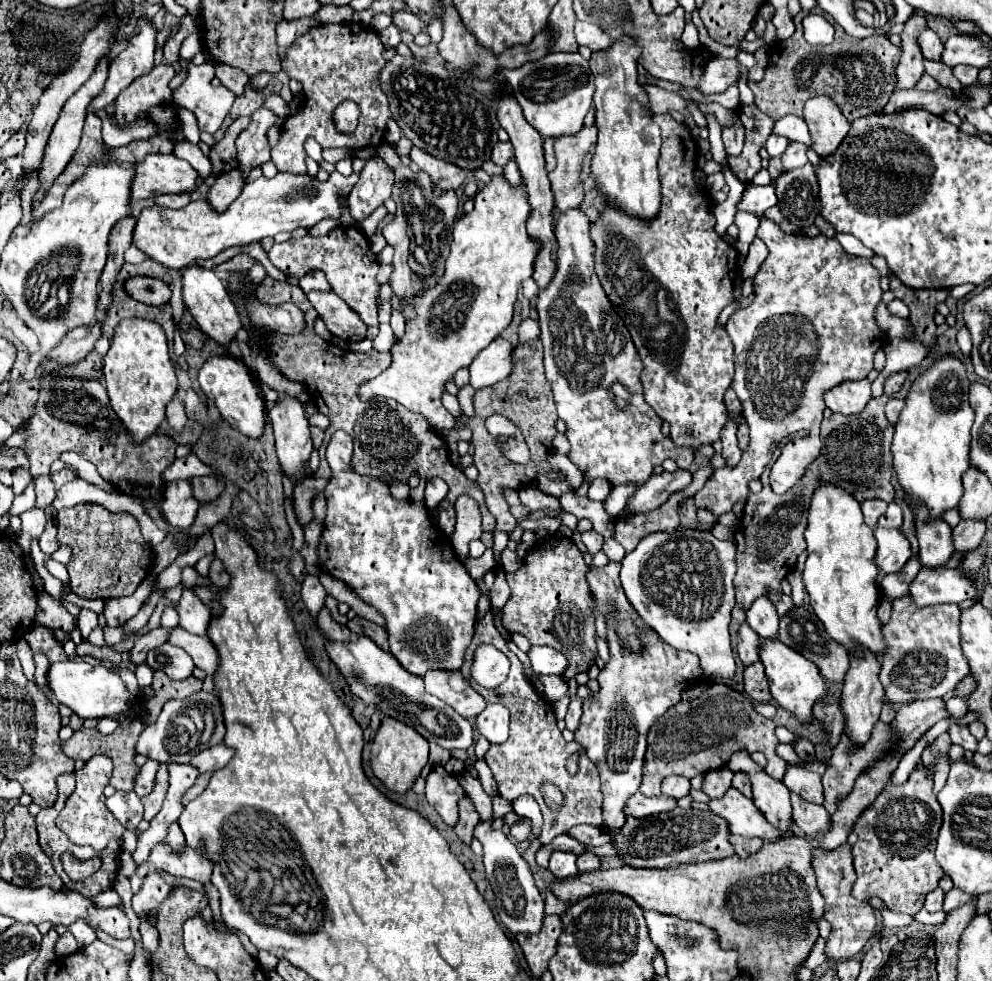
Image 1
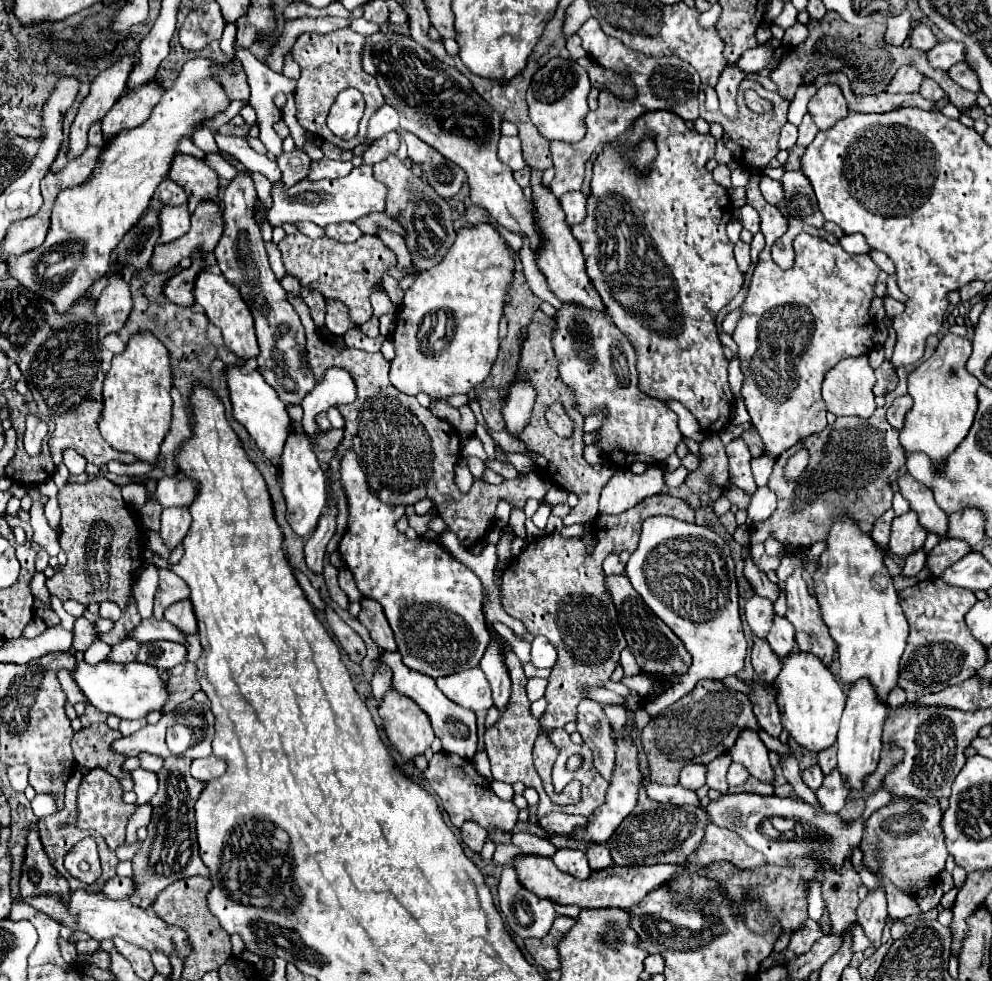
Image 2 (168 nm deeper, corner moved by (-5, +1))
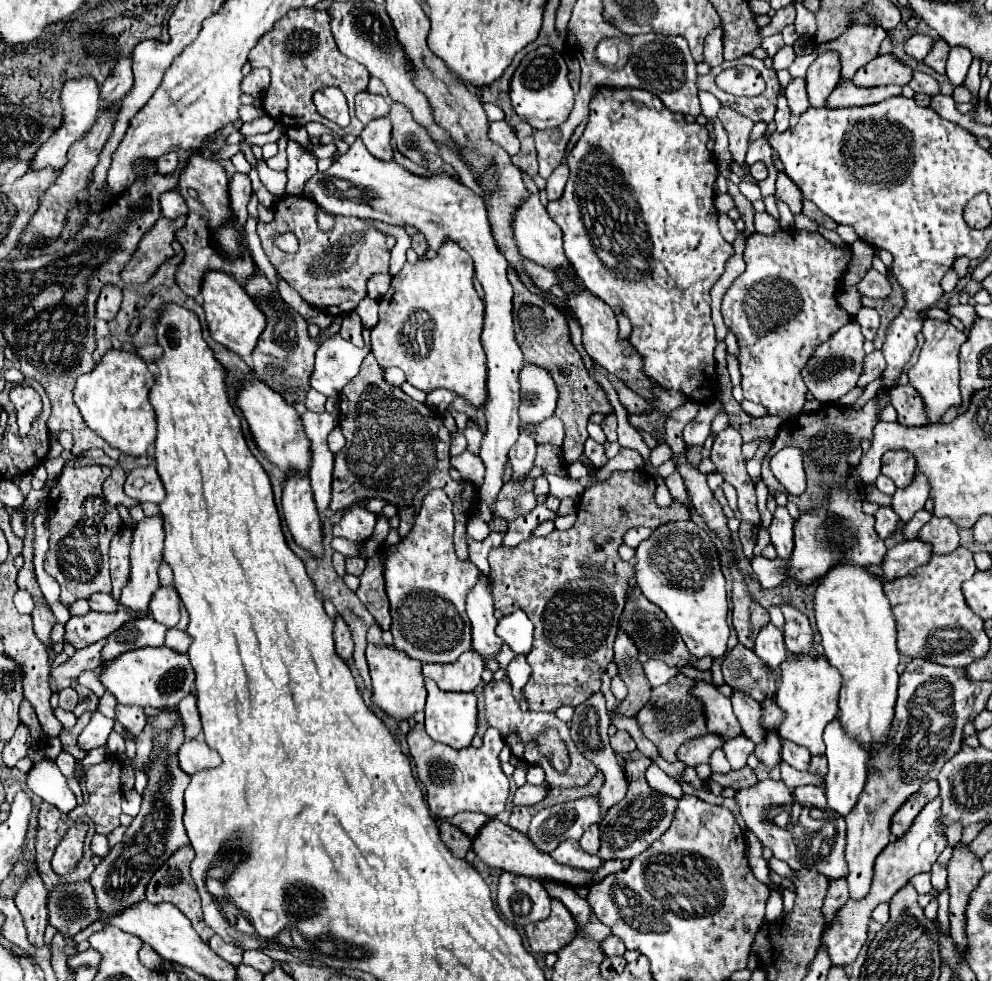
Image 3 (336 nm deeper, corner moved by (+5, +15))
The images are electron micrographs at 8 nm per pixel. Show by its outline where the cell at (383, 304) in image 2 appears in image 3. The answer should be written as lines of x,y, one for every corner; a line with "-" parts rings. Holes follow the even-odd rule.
365,296
365,300
357,306
357,314
361,316
363,328
373,328
377,324
377,300

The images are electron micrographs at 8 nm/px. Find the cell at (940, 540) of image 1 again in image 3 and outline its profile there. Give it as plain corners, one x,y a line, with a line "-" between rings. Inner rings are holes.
889,450
881,458
881,472
895,480
897,488
905,488
915,472
915,456
909,450

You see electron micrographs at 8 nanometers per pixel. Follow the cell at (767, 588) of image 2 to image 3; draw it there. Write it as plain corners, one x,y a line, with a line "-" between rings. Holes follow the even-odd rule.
727,426
723,432
717,434
713,448
711,448
711,462
715,464
717,472
723,476
725,482
729,482
735,490
737,490
737,498
739,498
739,510
741,510
741,528
739,528
739,538
745,550
747,558
753,558
753,548
755,548
755,538
757,538
757,524
759,524
759,512
757,512
757,498
755,498
755,486
747,474
745,468
745,456
741,454
741,436
735,428

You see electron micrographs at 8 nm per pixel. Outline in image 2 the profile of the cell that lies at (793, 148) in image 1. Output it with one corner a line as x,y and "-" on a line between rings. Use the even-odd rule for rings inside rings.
807,114
805,118
803,118
803,122
801,122
801,126
799,126
799,140
797,140
797,146
799,148
807,148
811,142
813,142
813,138
817,136
817,126
815,126
815,122
811,122
811,116

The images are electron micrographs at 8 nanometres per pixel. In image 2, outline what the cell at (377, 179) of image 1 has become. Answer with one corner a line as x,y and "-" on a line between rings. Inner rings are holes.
389,132
389,134
377,138
377,140
369,146
369,150
363,154
363,162
369,164
369,166
373,166
373,164
385,160
387,156
395,154
397,148
399,148
399,136
397,136
397,132

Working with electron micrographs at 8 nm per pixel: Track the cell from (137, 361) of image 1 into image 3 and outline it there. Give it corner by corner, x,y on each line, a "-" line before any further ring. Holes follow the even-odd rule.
109,350
93,372
79,376
75,386
75,402
89,424
109,446
121,450
127,456
145,456
155,442
155,410
149,404
149,388
153,386
153,374
145,360
135,352

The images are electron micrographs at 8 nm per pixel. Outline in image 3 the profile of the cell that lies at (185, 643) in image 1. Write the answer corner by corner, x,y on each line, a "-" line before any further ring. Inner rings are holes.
119,608
113,614
103,612
89,612
85,616
73,616
65,624
65,636
63,642
71,644
75,650
85,648
89,644
95,644
97,640
103,640
113,632
113,628
119,628
125,620
131,620
131,616

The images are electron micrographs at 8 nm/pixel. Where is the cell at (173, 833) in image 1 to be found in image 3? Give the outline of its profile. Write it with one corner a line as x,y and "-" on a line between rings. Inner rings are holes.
175,756
169,760
169,764
165,764
165,768
157,768
157,772
153,772
153,766
149,764
147,778
149,784
143,794
141,812
127,826
123,840
109,850
109,854
91,874
97,904
109,916
141,902
145,898
147,882
151,880
153,872
169,858
169,852
175,852
181,844
189,844
183,828
183,792
191,778
181,772

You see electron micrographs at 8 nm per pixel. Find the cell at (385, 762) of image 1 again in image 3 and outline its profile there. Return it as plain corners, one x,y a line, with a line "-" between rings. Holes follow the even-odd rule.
367,646
367,662
371,670
373,680
373,702
383,708
389,716
395,720
407,720
415,712
423,710
427,690
425,690
425,678
421,674
421,662
409,658
405,652
399,652
395,646

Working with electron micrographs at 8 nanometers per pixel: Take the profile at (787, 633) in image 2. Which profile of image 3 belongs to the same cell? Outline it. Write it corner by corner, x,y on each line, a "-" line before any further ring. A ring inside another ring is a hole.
767,624
763,632
757,636
753,652
765,662
769,670
777,670
779,664
787,658
785,644
783,644
783,632
777,630
773,624

